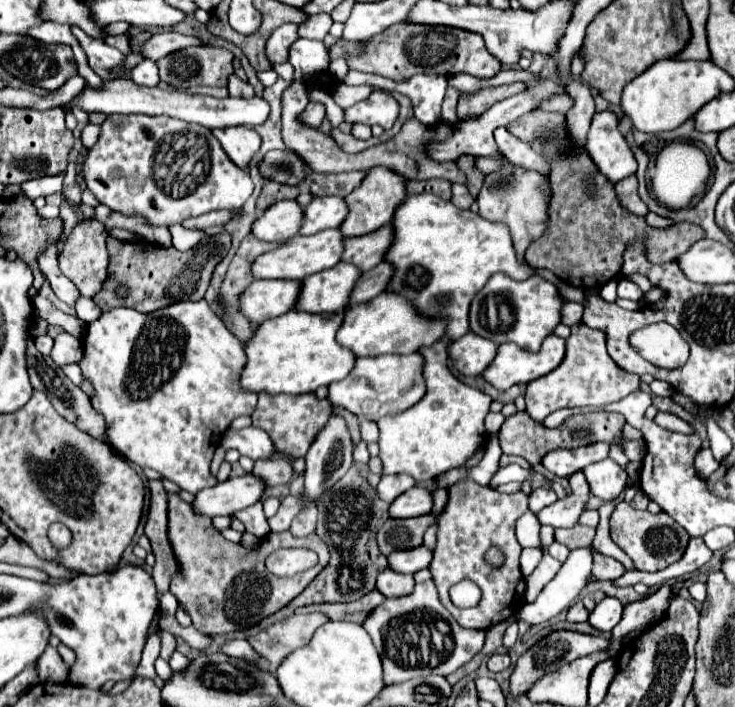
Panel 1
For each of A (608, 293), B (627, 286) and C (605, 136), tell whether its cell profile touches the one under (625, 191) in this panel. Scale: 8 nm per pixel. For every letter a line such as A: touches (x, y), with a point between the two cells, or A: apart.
A: apart
B: apart
C: touches (625, 176)

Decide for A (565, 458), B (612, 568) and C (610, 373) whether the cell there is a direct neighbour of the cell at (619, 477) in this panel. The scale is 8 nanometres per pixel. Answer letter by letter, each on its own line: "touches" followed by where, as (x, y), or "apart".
A: touches (594, 462)
B: apart
C: apart

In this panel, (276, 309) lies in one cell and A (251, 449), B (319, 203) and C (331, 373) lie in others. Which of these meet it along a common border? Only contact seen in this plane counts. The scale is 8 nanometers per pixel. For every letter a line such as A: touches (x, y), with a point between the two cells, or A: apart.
A: apart
B: apart
C: touches (274, 316)

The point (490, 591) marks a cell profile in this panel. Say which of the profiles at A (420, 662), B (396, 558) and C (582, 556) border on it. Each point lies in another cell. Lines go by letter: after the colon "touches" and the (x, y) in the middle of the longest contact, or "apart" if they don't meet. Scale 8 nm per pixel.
A: touches (449, 611)
B: touches (432, 557)
C: touches (519, 609)

